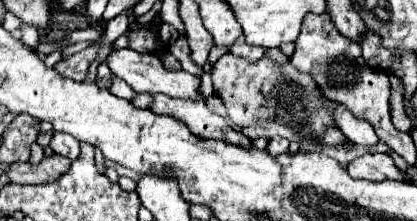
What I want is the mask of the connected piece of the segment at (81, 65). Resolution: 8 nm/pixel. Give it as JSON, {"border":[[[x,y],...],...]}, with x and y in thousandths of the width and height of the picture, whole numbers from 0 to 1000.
{"border":[[[228,190],[218,217],[189,235],[189,244],[175,244],[165,262],[151,262],[146,281],[132,290],[132,317],[156,344],[156,353],[170,353],[180,371],[199,371],[209,353],[209,317],[213,317],[213,290],[233,262],[233,235],[237,235],[237,199]]]}

